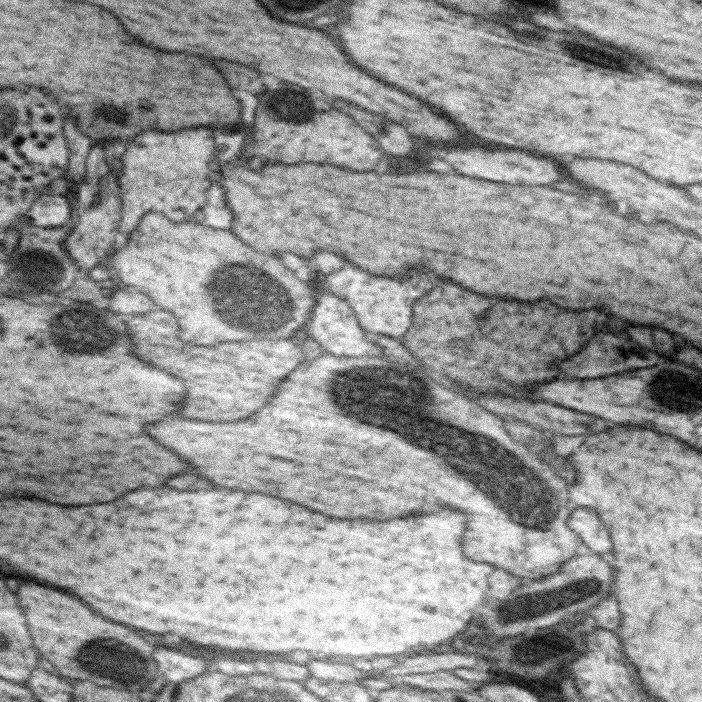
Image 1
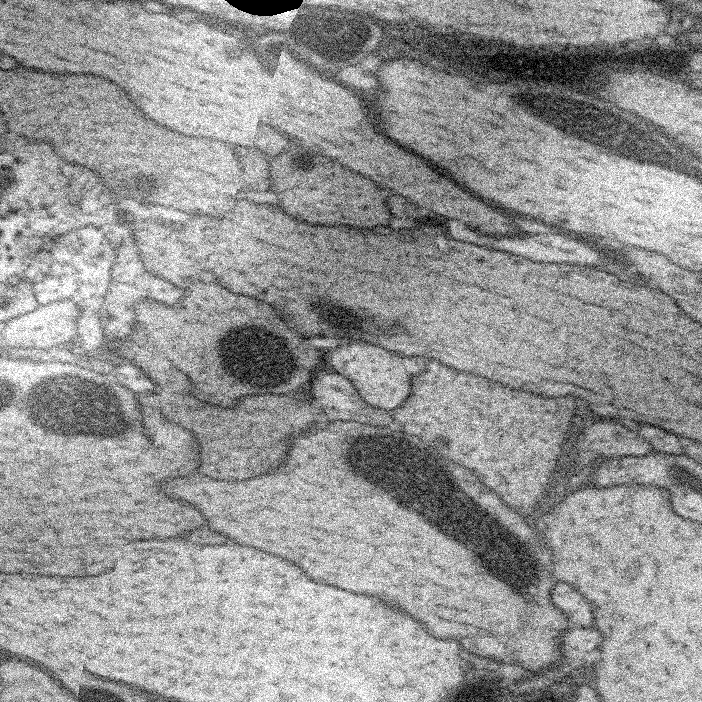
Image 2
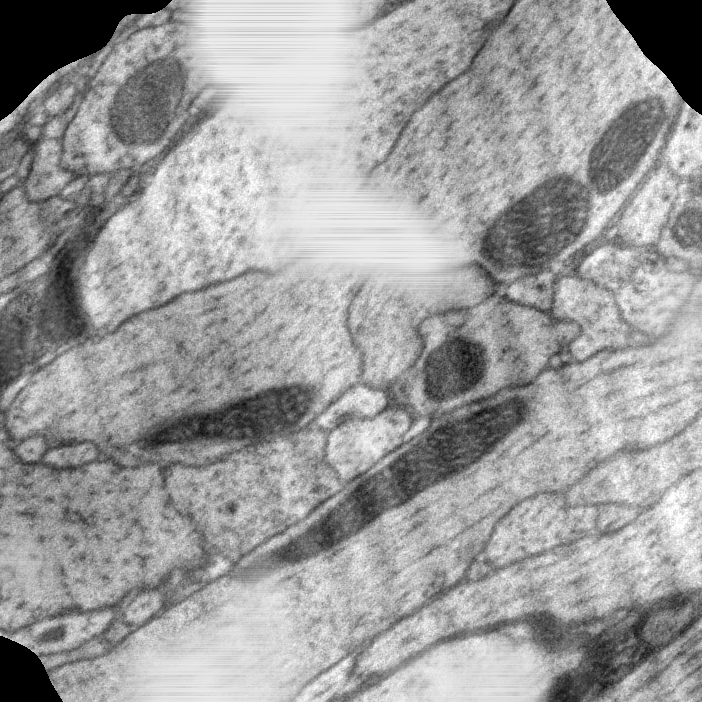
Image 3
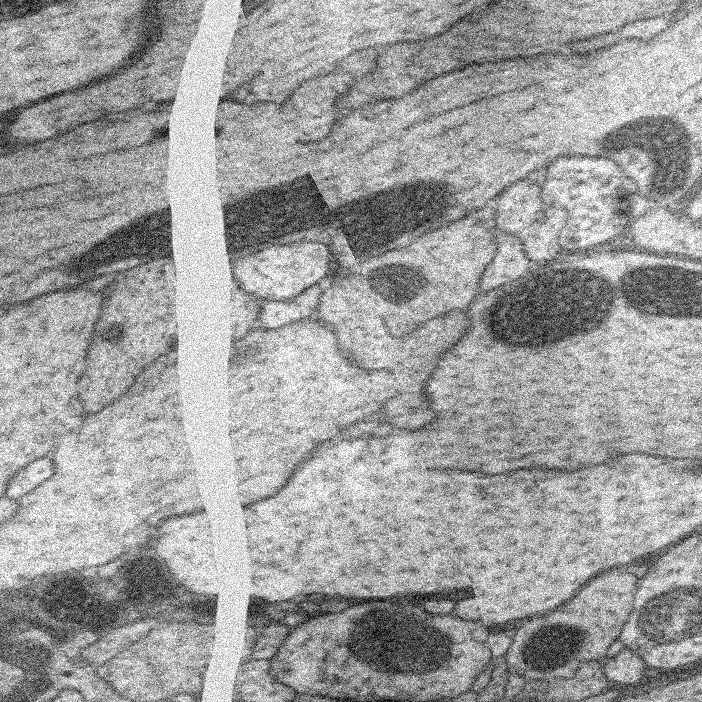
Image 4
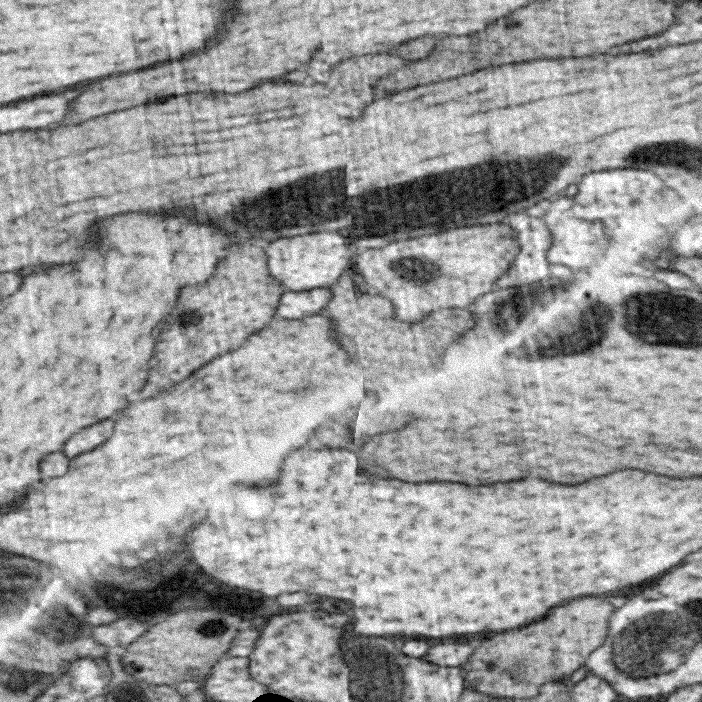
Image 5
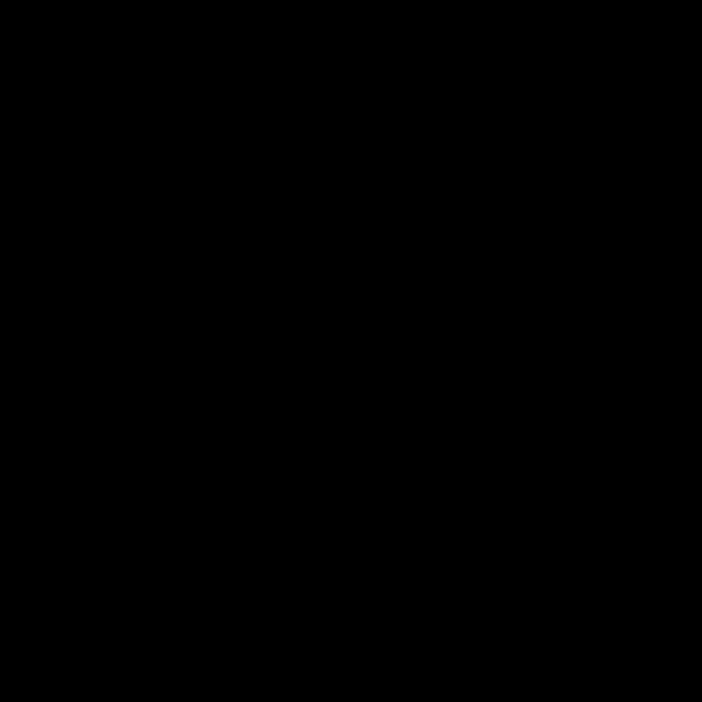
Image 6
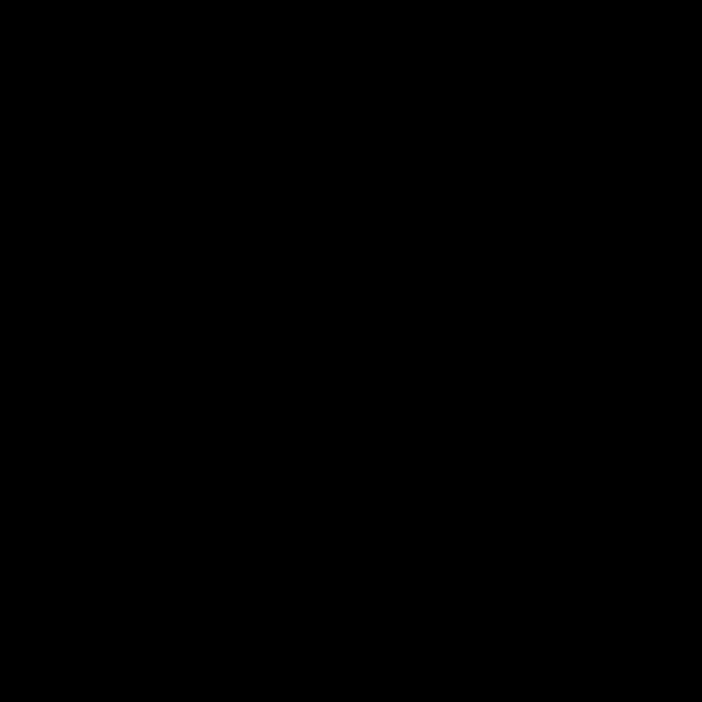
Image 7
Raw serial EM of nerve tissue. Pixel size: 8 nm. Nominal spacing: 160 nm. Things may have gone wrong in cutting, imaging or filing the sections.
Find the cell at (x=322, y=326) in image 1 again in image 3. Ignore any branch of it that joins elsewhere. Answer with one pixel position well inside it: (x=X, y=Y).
(x=359, y=402)

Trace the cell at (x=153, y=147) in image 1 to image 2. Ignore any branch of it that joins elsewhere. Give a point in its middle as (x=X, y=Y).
(x=130, y=281)

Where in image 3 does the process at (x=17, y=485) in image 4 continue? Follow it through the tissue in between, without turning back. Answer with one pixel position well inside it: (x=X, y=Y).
(x=78, y=454)

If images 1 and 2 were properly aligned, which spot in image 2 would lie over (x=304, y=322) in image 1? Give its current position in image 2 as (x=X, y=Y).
(x=294, y=381)

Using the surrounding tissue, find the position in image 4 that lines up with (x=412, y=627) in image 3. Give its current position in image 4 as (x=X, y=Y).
(x=122, y=107)

